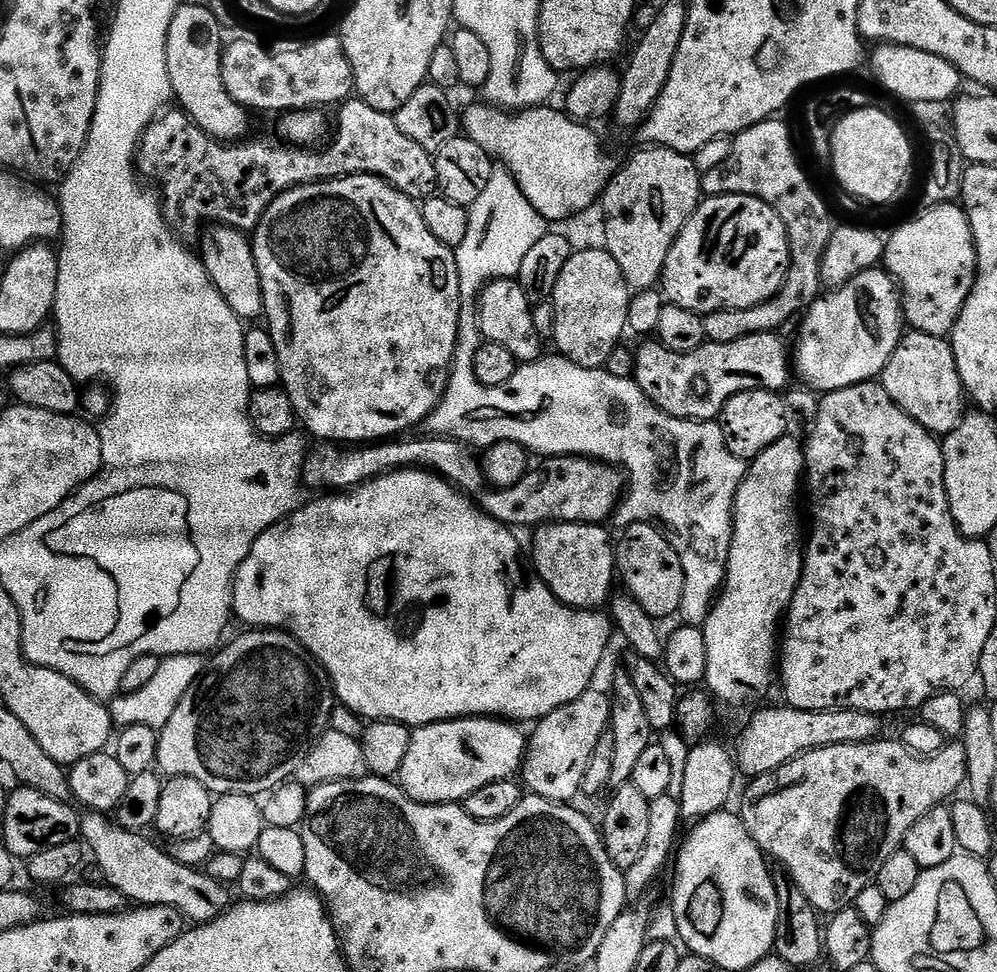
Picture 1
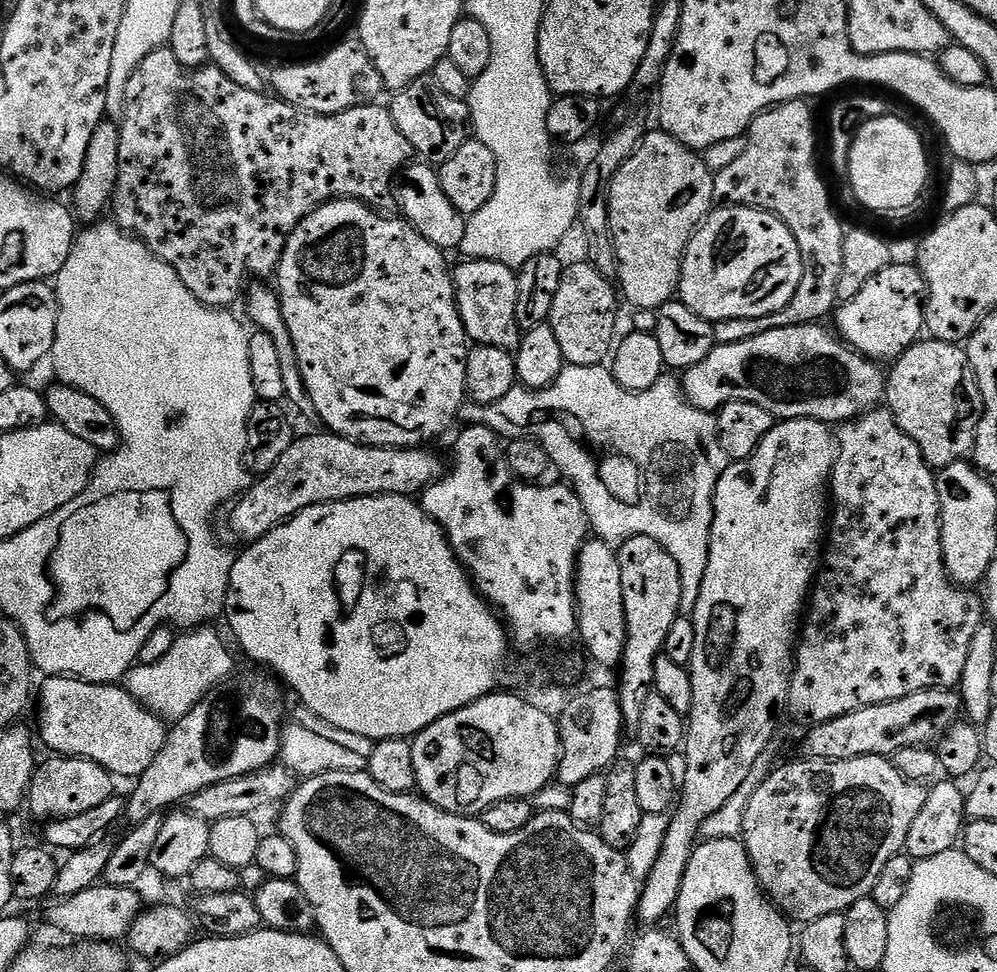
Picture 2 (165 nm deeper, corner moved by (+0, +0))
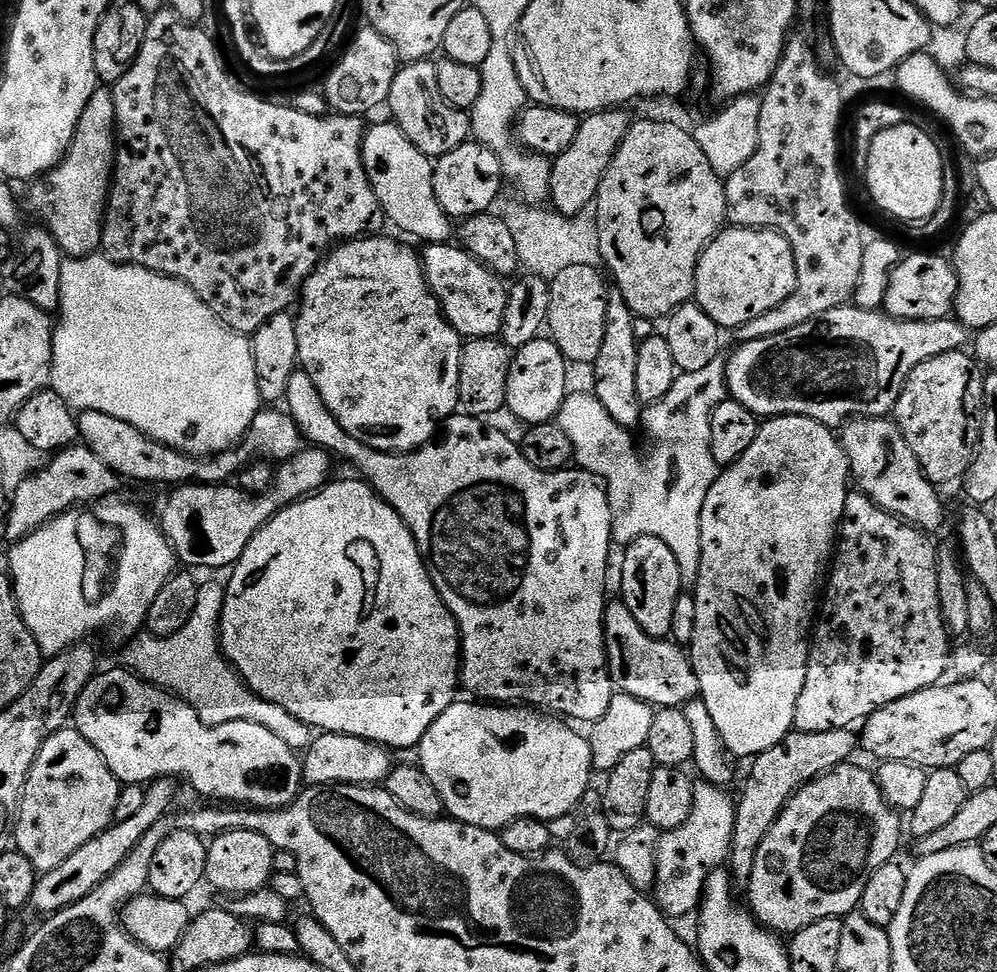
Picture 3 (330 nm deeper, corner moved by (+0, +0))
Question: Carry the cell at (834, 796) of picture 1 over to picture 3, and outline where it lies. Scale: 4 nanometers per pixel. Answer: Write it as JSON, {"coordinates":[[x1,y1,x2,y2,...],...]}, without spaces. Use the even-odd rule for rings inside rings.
{"coordinates":[[856,762,840,764,792,795,766,838,762,838,752,876,748,879,747,907,761,925,777,934,794,934,822,918,843,918,859,909,862,890,866,890,870,874,895,857,892,855,900,848,900,832,902,836,901,817,897,809,886,802,875,775,859,768]]}

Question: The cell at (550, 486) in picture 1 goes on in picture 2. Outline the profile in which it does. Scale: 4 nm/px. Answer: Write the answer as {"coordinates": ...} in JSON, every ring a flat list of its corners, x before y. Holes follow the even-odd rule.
{"coordinates":[[327,430,321,431,321,433,321,436,304,436,301,440,293,439,273,468,261,475,231,505,233,508,232,513,228,516,228,528,238,539,244,540,243,542,261,540,271,528,283,524,290,516,297,516,299,512,306,510,312,504,335,504,338,500,353,500,356,496,415,497,417,494,423,493,437,473,441,471,441,469,439,470,439,458,434,453,427,452,427,447,424,446,383,448,382,446,359,444,356,440,348,440,345,436,335,435]]}

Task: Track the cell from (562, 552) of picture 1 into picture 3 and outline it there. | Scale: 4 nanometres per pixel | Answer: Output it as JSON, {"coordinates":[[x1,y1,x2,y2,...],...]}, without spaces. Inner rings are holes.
{"coordinates":[[616,598,613,604,611,601,605,607,604,641,608,655,608,673,619,691,657,709,683,708,689,700,699,697,700,683,692,668,691,655,671,639,646,634,646,630,638,626,634,614,630,614,623,599]]}

